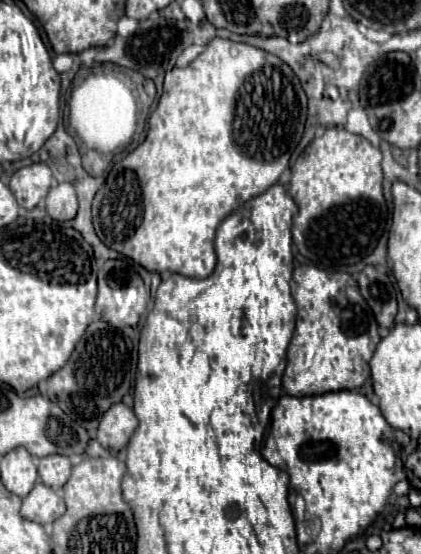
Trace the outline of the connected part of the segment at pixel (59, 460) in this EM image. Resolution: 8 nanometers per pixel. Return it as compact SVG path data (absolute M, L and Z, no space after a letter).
M49 454L39 460L39 478L53 490L61 490L71 476L71 460L61 454Z

